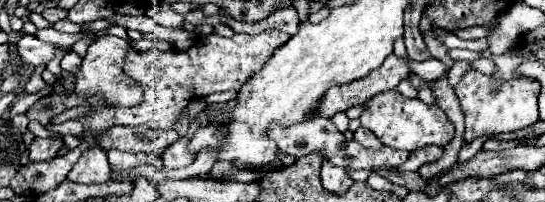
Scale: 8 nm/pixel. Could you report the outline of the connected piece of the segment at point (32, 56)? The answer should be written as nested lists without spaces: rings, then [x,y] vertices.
[[[24,34],[18,44],[16,44],[16,52],[22,60],[22,64],[28,64],[28,66],[38,66],[38,64],[46,64],[48,60],[52,60],[54,52],[56,52],[56,46],[52,44],[46,44],[46,42],[40,42],[38,38],[30,36],[30,34]]]

